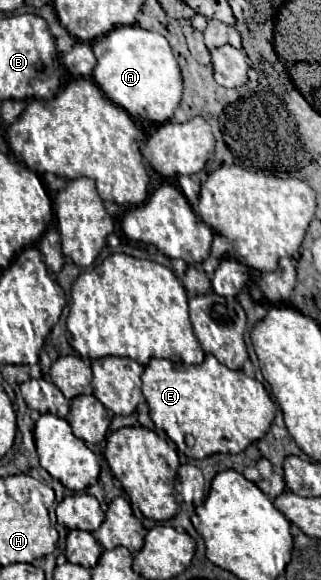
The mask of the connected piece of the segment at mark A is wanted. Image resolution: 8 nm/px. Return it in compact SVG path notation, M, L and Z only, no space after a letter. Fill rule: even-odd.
M118 26L112 32L108 32L106 36L98 38L92 44L92 50L98 60L98 64L94 68L94 82L104 90L104 94L114 104L124 108L132 116L140 116L140 118L146 118L146 120L152 120L158 124L164 124L172 118L172 114L182 98L182 76L178 70L178 62L172 54L172 48L162 34L144 30L140 26Z

